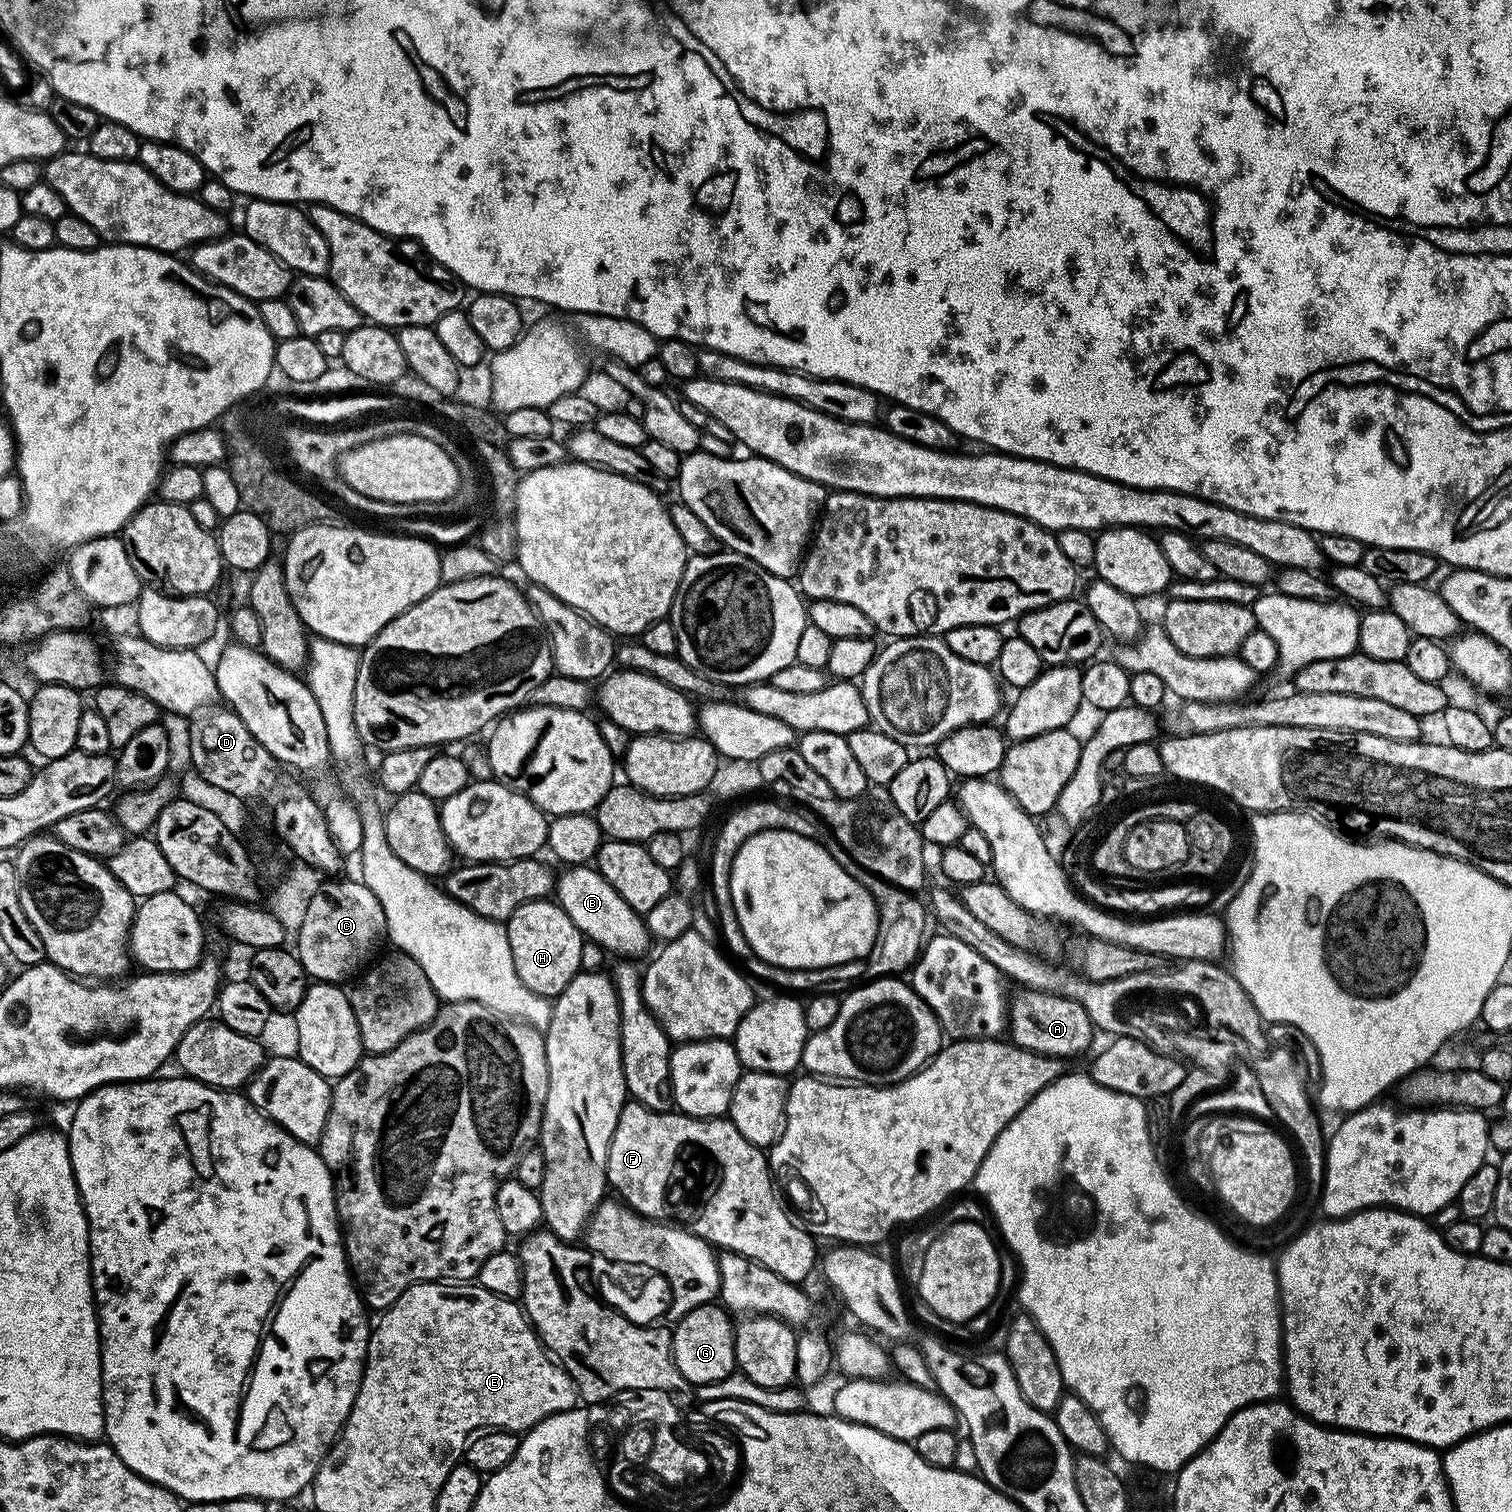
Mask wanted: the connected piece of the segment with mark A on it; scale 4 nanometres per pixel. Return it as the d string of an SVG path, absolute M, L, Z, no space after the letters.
M1020 990L1016 997L1011 997L1006 1008L1006 1024L1012 1027L1011 1043L1017 1048L1026 1048L1030 1052L1039 1052L1042 1056L1055 1056L1057 1058L1069 1058L1068 1056L1080 1056L1092 1044L1092 1032L1094 1025L1092 1016L1084 1005L1078 1001L1068 1000L1066 997L1052 996L1049 993L1031 990Z

